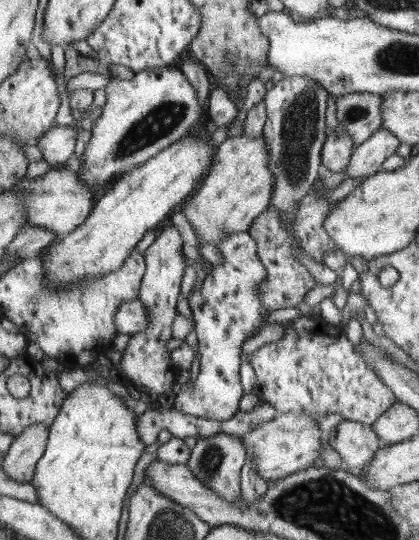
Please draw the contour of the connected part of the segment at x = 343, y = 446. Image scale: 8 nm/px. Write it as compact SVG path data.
M348 419L342 420L330 432L328 442L332 449L336 450L340 457L348 463L348 469L356 474L362 472L366 466L370 466L372 458L383 447L378 436L374 433L372 426L366 426Z

